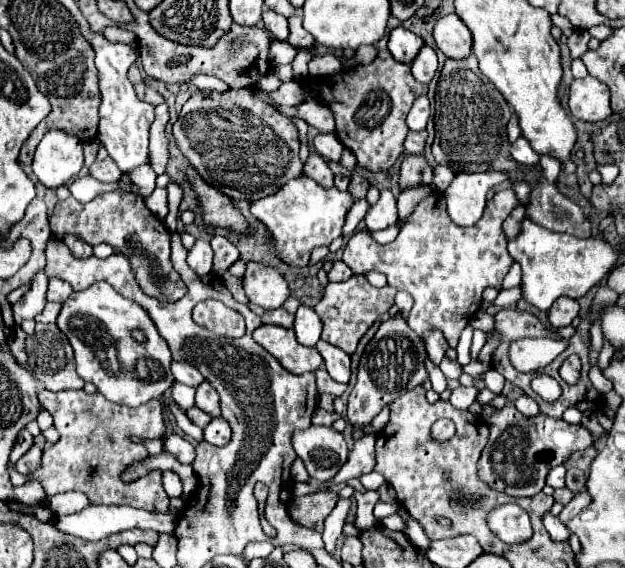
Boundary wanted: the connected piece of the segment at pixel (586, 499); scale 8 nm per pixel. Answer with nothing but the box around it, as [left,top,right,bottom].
[560,491,592,523]

